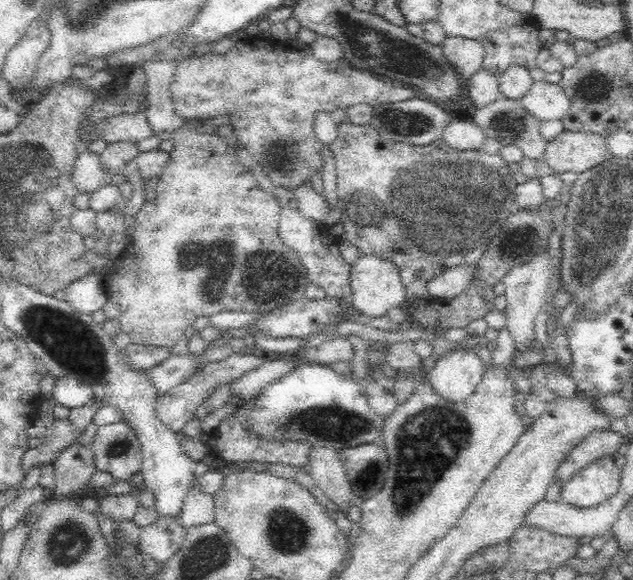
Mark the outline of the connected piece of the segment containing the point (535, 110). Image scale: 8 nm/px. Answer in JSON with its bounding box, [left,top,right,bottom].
[521,81,570,121]

